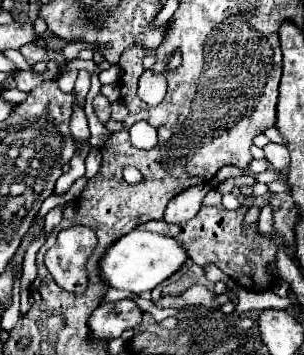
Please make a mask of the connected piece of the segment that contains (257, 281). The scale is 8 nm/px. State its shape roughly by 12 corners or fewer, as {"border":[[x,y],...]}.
{"border":[[203,206],[187,224],[151,220],[139,230],[183,242],[195,264],[213,262],[237,284],[273,286],[265,266],[277,242],[245,206]]}

